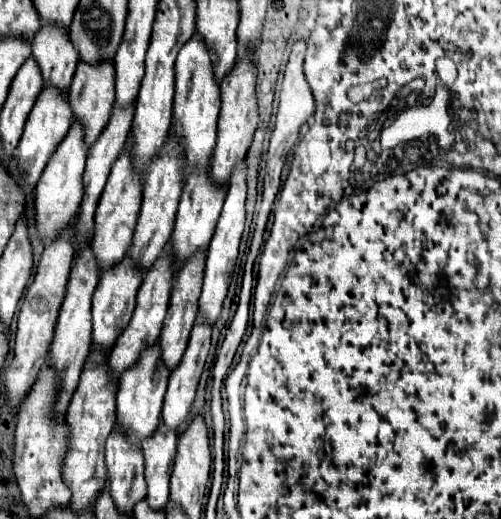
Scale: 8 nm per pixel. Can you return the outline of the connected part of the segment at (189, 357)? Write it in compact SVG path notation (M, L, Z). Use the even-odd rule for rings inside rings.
M199 317L195 321L193 331L191 331L191 339L187 343L187 351L185 351L181 363L177 365L173 375L169 375L169 387L167 387L167 393L165 393L165 403L163 403L161 417L163 417L163 423L173 431L177 431L181 427L181 423L185 423L185 419L189 417L189 411L191 411L191 405L193 405L193 399L195 399L195 391L197 391L201 373L203 373L203 367L205 367L207 353L209 353L209 343L211 343L211 327L205 323L205 319Z

